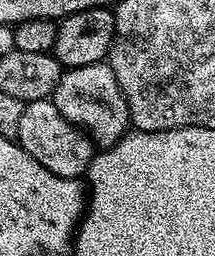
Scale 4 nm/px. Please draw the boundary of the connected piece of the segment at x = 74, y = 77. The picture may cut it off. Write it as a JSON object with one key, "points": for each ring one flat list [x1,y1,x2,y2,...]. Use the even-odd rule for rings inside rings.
{"points":[[107,62,64,69,51,99,59,114,63,114,67,122,80,128,98,149,111,147,130,131,129,107,123,90]]}

